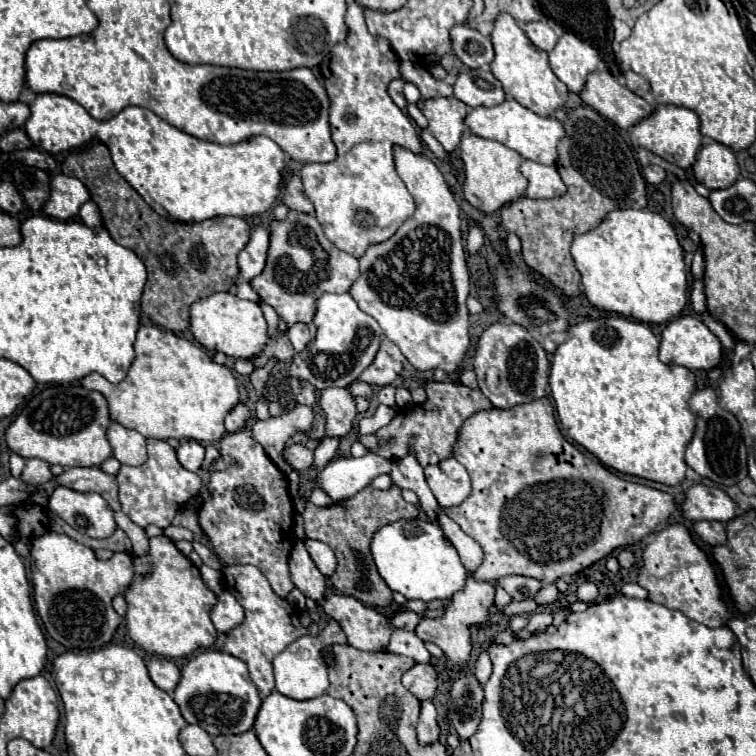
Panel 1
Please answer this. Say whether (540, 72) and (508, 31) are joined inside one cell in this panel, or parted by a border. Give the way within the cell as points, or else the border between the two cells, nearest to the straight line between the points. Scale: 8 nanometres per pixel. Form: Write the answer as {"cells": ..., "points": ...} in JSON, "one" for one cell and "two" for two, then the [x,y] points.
{"cells":"one","points":[[514,56]]}

